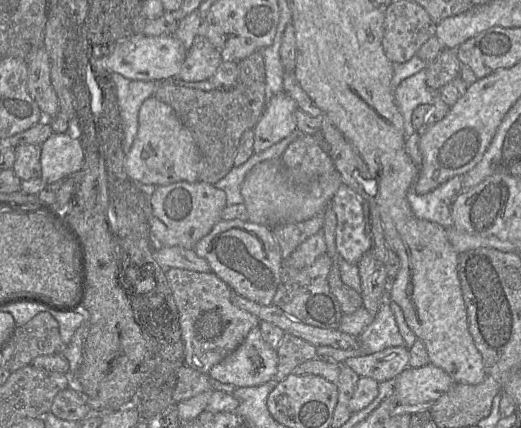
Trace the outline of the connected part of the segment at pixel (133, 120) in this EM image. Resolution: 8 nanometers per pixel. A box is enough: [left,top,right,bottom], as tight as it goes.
[111,72,158,154]

